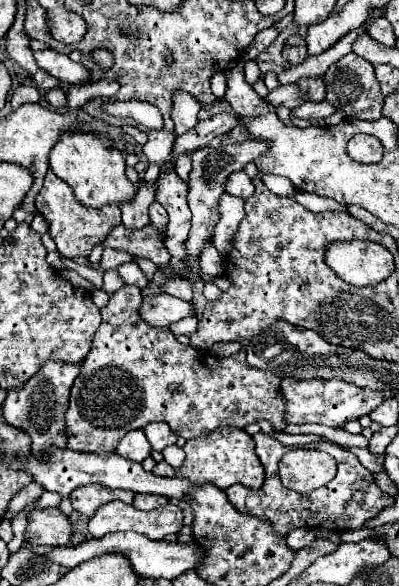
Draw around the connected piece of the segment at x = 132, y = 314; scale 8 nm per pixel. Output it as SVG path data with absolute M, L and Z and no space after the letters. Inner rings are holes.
M123 286L109 298L109 304L101 308L101 328L97 330L93 348L71 386L69 408L65 412L67 446L71 450L85 450L95 454L113 452L127 432L145 428L151 422L169 424L169 428L185 440L211 434L219 426L243 428L251 422L257 422L259 418L265 418L277 430L287 426L283 418L285 404L281 402L279 376L269 370L249 368L243 350L229 358L217 358L211 352L207 354L195 350L193 346L179 344L169 328L153 328L141 322L139 306L141 290L137 286Z

